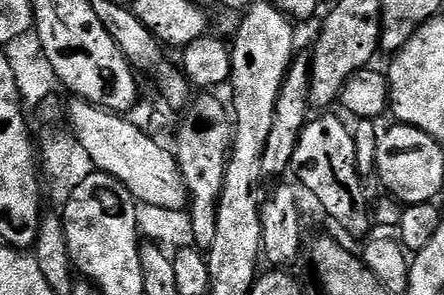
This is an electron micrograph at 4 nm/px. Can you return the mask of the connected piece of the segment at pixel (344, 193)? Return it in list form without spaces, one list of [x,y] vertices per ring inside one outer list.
[[[326,111],[315,119],[307,120],[304,131],[300,135],[300,143],[296,143],[296,155],[292,166],[293,176],[298,176],[302,180],[301,188],[311,193],[318,200],[318,205],[343,229],[346,233],[351,233],[354,237],[362,237],[372,226],[372,213],[366,210],[366,193],[362,190],[364,179],[358,174],[358,164],[356,163],[356,143],[351,126],[345,125],[338,117],[333,117],[333,112]]]

